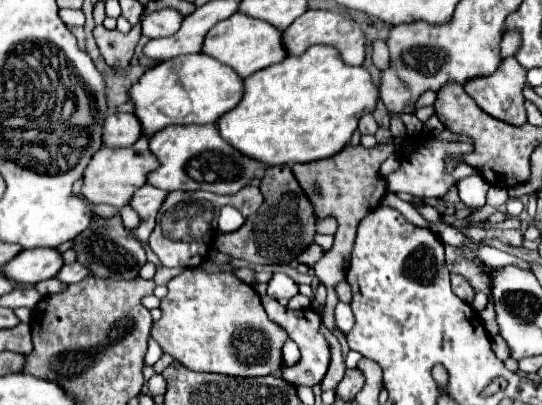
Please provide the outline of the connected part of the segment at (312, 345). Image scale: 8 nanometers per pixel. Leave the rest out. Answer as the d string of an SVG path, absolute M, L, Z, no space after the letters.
M268 295L263 296L261 302L269 318L285 328L289 338L297 342L299 350L301 350L301 362L297 366L283 368L283 380L287 380L293 386L301 386L301 384L315 386L315 384L319 384L323 380L323 376L329 368L329 360L331 360L329 342L321 334L321 316L319 316L319 312L315 312L313 308L293 311L282 306L277 300Z

